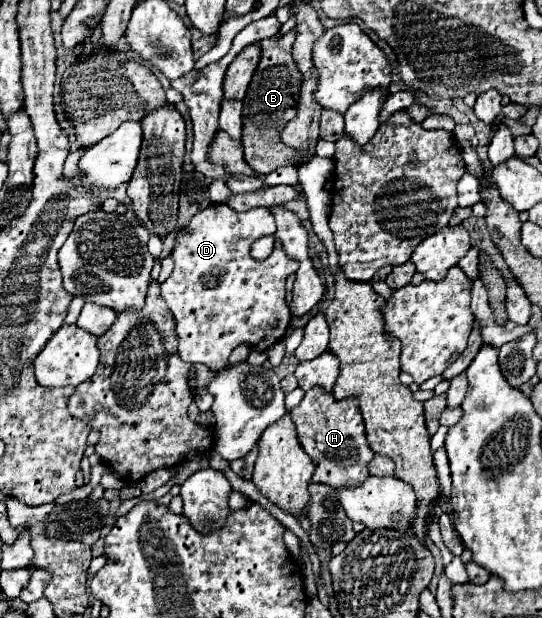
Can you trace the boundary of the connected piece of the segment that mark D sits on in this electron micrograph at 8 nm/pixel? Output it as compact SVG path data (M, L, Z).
M216 203L194 215L188 227L176 233L176 243L172 249L174 273L168 281L160 285L160 295L176 319L178 353L184 361L204 363L208 369L220 371L228 365L228 357L238 345L248 345L256 351L266 351L286 335L292 319L290 307L286 303L286 279L296 273L300 265L296 259L288 259L280 239L266 261L254 261L250 257L252 243L260 237L274 233L276 225L268 209L250 209L238 213L228 205Z

